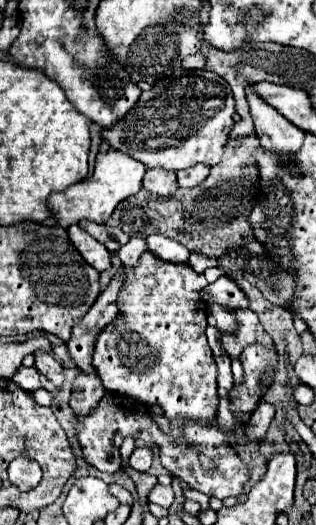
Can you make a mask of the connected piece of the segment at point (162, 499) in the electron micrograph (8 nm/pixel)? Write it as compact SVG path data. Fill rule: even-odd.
M158 485L158 489L152 489L150 495L148 495L148 501L150 503L158 503L162 507L170 507L172 501L174 501L174 489L172 487L164 487L164 485Z

